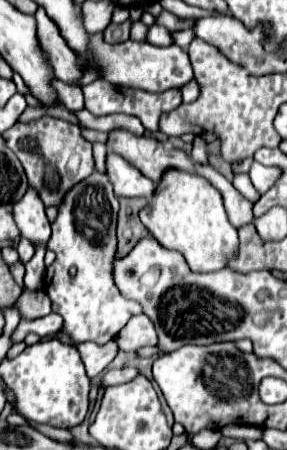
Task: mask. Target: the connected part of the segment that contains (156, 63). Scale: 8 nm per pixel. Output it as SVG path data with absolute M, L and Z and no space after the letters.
M103 33L92 34L88 44L88 54L82 56L76 52L76 62L82 72L88 68L98 70L98 78L112 82L124 88L140 88L146 92L164 92L168 88L182 88L188 80L192 80L192 64L188 54L172 44L168 48L158 48L148 42L122 42L122 44L108 44L104 42Z

